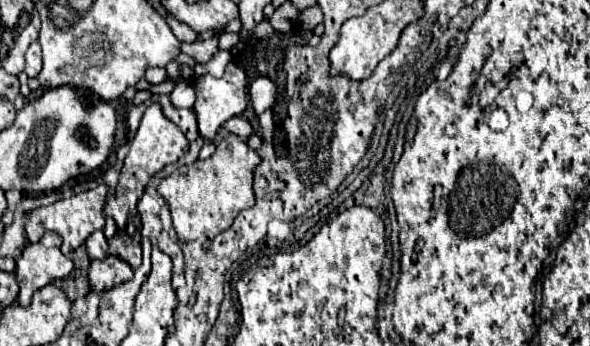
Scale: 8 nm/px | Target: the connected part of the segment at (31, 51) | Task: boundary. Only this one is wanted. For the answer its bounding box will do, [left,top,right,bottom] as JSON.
[24,42,42,78]

